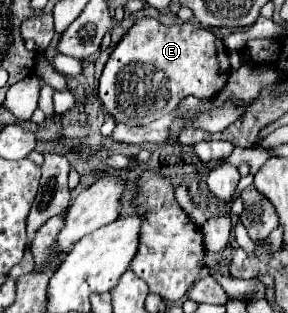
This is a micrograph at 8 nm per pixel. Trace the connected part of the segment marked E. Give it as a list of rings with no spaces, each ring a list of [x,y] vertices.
[[[137,20],[133,28],[123,36],[123,40],[113,48],[111,58],[103,70],[101,82],[99,82],[99,100],[103,102],[103,108],[115,116],[121,118],[127,126],[143,126],[153,122],[153,118],[161,118],[161,114],[169,114],[177,108],[177,104],[187,96],[197,96],[201,100],[213,98],[219,94],[221,86],[225,86],[229,78],[231,66],[225,52],[223,42],[211,34],[209,30],[201,28],[195,22],[175,24],[175,26],[163,26],[157,20]]]

